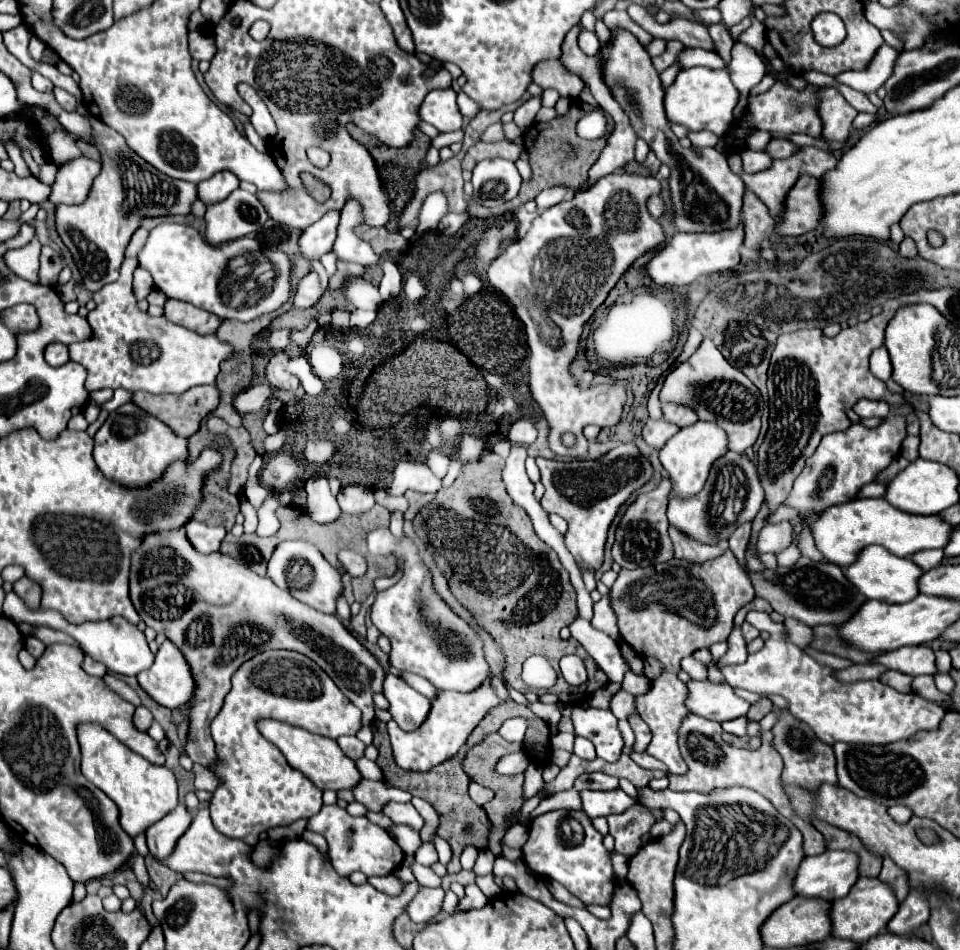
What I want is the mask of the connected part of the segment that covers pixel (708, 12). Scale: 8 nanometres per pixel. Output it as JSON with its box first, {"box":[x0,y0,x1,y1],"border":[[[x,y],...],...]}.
{"box":[693,8,721,26],"border":[[[705,8],[703,12],[693,12],[693,14],[695,14],[697,20],[699,20],[701,24],[705,24],[705,26],[711,26],[711,24],[715,24],[715,22],[721,22],[721,14],[719,14],[717,8]]]}

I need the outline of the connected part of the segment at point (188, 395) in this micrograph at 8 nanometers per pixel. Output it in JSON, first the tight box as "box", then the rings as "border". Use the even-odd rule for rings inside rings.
{"box":[131,386,219,438],"border":[[[193,386],[183,394],[147,394],[135,392],[131,398],[147,414],[163,420],[177,436],[189,438],[197,432],[199,422],[219,404],[215,386]]]}

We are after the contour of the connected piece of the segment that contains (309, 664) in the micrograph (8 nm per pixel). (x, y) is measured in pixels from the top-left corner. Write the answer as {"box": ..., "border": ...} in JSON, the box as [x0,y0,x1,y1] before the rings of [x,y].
{"box":[207,650,361,846],"border":[[[287,650],[263,652],[247,660],[233,674],[233,686],[225,696],[225,704],[211,722],[211,736],[215,740],[217,758],[207,766],[207,770],[219,778],[219,786],[213,792],[209,810],[213,824],[221,834],[243,840],[251,846],[257,844],[257,836],[261,832],[267,832],[269,828],[275,826],[287,826],[299,818],[311,818],[323,806],[323,792],[301,772],[291,768],[279,750],[269,750],[269,742],[261,738],[257,730],[257,722],[263,718],[273,718],[333,740],[337,740],[339,736],[355,736],[361,728],[359,708],[355,708],[355,704],[351,704],[351,700],[343,696],[343,692],[333,684],[327,672],[323,672],[313,660],[309,660],[299,652],[287,652]]]}

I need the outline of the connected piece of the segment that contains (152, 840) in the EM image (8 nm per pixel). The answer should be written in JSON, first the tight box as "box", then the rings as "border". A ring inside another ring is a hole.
{"box":[145,804,191,860],"border":[[[179,804],[171,814],[167,814],[163,820],[151,824],[151,828],[145,830],[145,836],[147,836],[147,846],[149,846],[149,854],[155,858],[155,860],[163,860],[167,858],[177,840],[185,834],[185,830],[189,828],[191,824],[191,812]]]}

